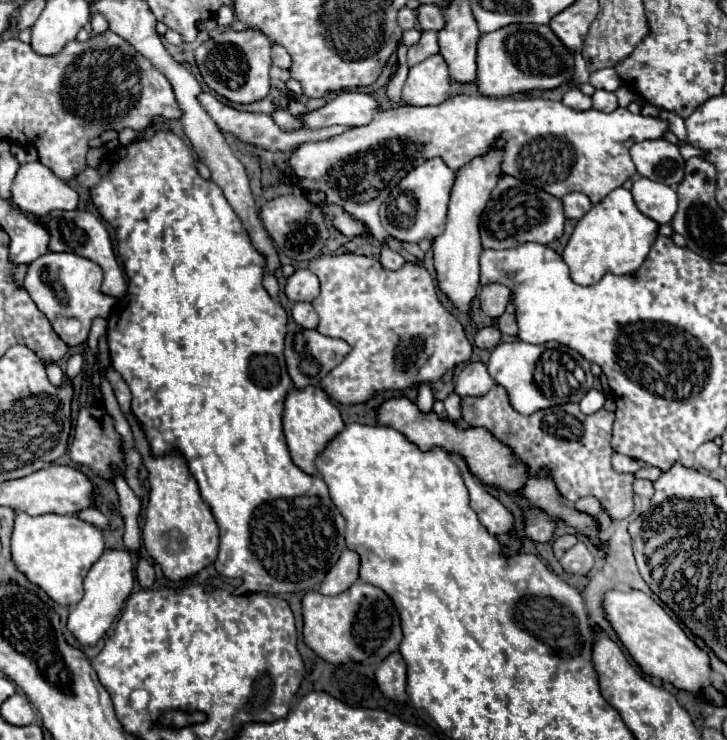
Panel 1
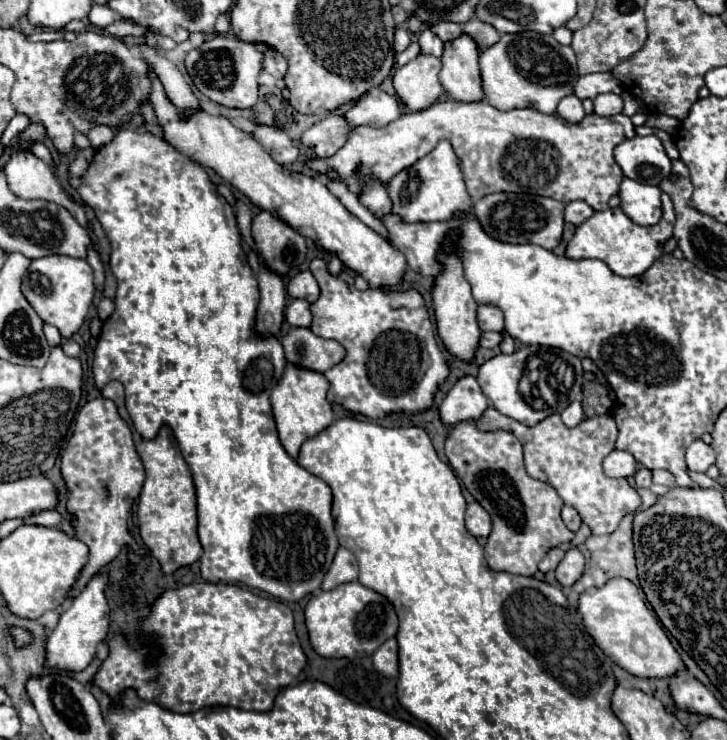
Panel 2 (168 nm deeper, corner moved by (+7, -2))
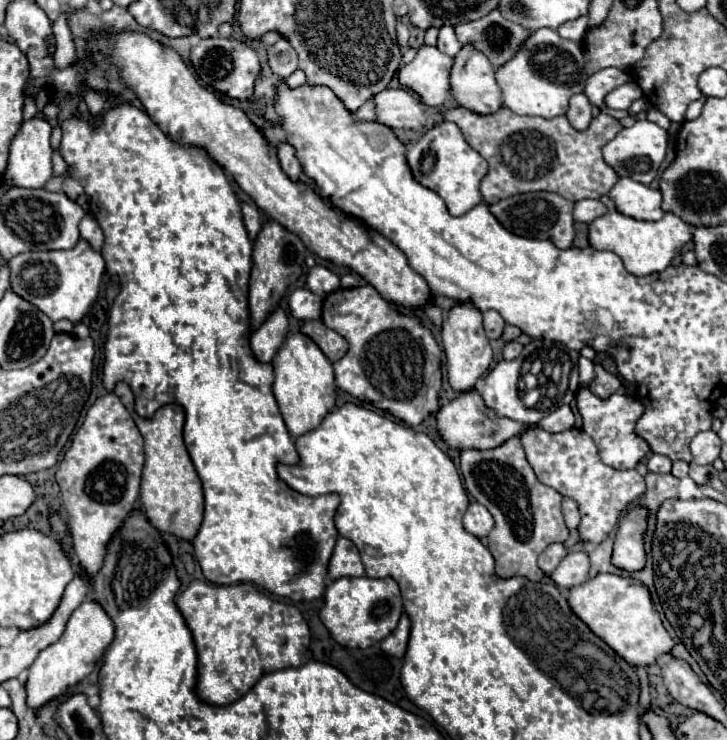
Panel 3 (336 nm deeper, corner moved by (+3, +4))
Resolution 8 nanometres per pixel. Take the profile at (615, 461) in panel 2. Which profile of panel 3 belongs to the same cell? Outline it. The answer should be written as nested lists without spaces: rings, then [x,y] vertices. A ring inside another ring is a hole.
[[[585,387],[577,393],[577,407],[583,417],[583,431],[589,433],[597,443],[599,455],[605,465],[613,469],[635,469],[637,463],[649,453],[649,445],[645,445],[645,441],[641,441],[641,437],[633,433],[633,425],[643,413],[643,405],[637,399],[625,397],[621,393],[613,393],[607,399],[599,399]]]

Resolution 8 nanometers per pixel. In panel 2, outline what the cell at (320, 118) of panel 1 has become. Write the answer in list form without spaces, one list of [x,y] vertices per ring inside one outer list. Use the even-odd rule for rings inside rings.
[[[379,87],[365,93],[357,105],[345,115],[353,125],[369,125],[369,127],[385,127],[391,121],[399,119],[405,113],[403,105],[397,97],[387,95]]]

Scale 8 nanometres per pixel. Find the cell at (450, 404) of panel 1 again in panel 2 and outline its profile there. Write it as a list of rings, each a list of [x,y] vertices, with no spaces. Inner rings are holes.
[[[459,423],[449,431],[449,437],[445,441],[445,453],[455,469],[457,477],[463,481],[467,491],[475,497],[475,501],[491,515],[493,529],[485,543],[485,559],[493,571],[507,571],[513,575],[529,575],[533,577],[537,573],[537,563],[547,555],[549,549],[559,547],[563,543],[569,543],[573,539],[573,531],[569,531],[561,519],[561,507],[563,499],[557,495],[557,491],[527,475],[523,467],[523,447],[517,441],[517,437],[509,431],[479,431],[471,423]]]

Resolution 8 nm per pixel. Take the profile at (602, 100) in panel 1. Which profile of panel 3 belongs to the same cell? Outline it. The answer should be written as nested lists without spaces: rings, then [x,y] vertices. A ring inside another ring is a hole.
[[[631,81],[631,83],[625,83],[625,85],[617,87],[617,89],[613,89],[613,91],[605,97],[605,103],[607,103],[611,109],[629,109],[631,103],[633,103],[635,99],[639,99],[641,95],[643,95],[643,93],[641,93],[639,85],[637,85],[635,81]]]

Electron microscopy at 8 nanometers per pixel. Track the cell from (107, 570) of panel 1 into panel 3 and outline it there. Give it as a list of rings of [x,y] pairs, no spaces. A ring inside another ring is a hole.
[[[85,599],[69,617],[67,627],[63,631],[63,635],[59,637],[59,641],[55,641],[53,645],[45,647],[37,659],[33,661],[33,665],[29,667],[29,675],[27,675],[27,705],[33,709],[39,709],[43,703],[47,703],[53,697],[61,697],[63,691],[75,683],[79,683],[81,679],[85,679],[95,663],[105,655],[107,647],[113,641],[113,621],[111,617],[105,613],[103,605],[95,599]]]

